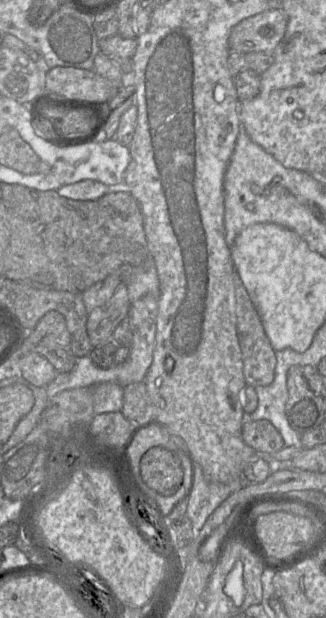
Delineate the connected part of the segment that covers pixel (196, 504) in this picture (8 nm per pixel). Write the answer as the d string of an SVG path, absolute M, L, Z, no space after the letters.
M193 463L193 483L188 495L187 516L195 533L199 533L217 507L245 483L251 482L245 482L243 478L225 484L211 482L204 475L202 468Z

